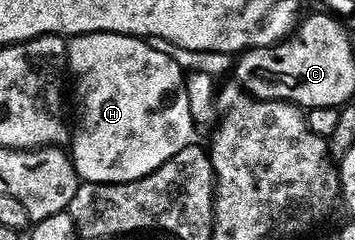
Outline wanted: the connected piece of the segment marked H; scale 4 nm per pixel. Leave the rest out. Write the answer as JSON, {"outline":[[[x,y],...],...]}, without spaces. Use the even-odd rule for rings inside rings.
{"outline":[[[85,32],[84,34],[73,34],[66,39],[67,43],[67,69],[70,77],[75,77],[75,94],[79,97],[79,127],[74,127],[69,138],[69,153],[71,163],[79,173],[80,179],[85,182],[132,182],[141,176],[149,176],[165,160],[177,156],[181,148],[192,145],[191,133],[197,130],[193,116],[189,112],[189,99],[186,96],[186,84],[184,82],[185,72],[165,52],[157,52],[153,49],[150,41],[137,38],[133,34],[118,34],[117,32]]]}

